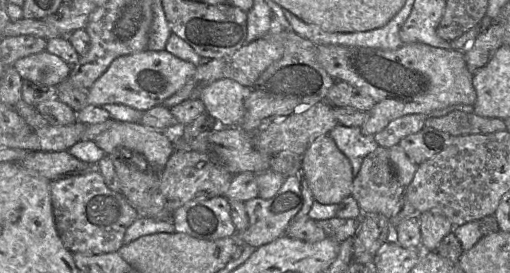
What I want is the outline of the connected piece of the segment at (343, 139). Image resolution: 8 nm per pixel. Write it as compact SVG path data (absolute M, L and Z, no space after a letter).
M338 123L329 132L329 136L350 161L354 177L359 172L363 159L379 147L374 135L363 135L360 127L346 127Z

